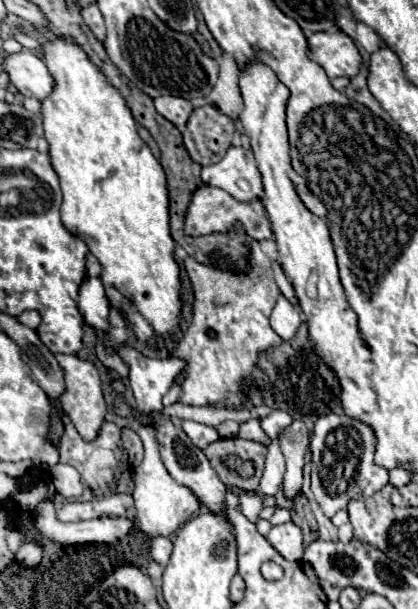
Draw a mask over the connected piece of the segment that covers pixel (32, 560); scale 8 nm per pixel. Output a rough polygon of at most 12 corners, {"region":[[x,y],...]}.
{"region":[[24,543],[18,549],[18,563],[28,569],[42,561],[42,545]]}

